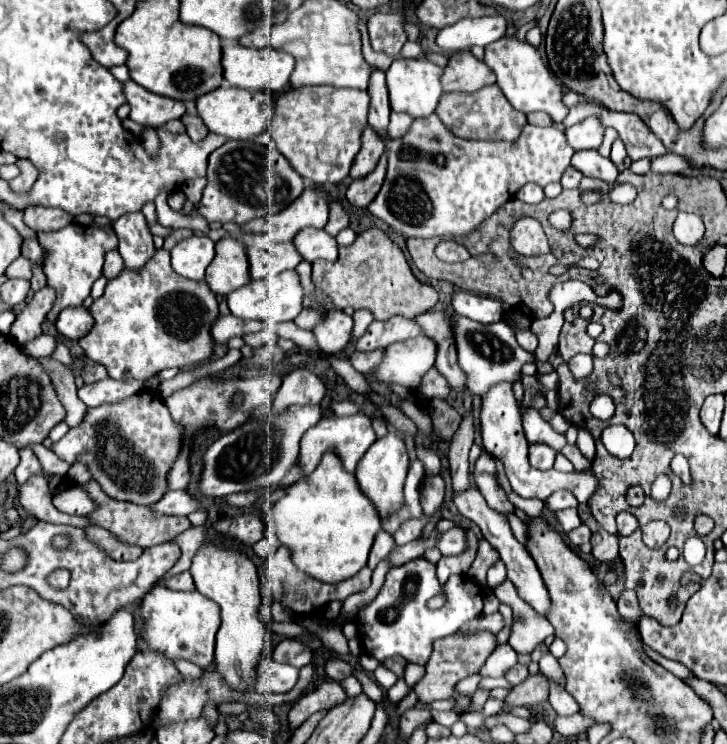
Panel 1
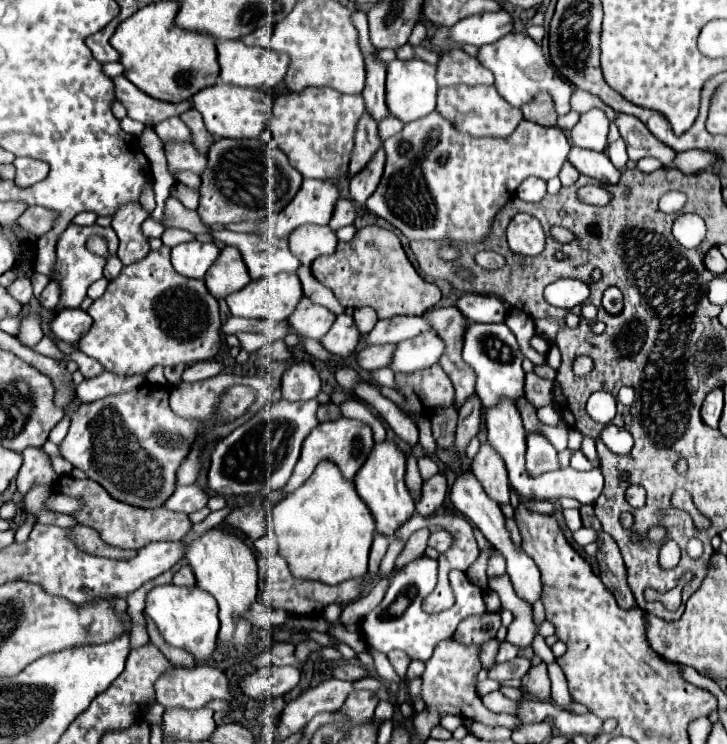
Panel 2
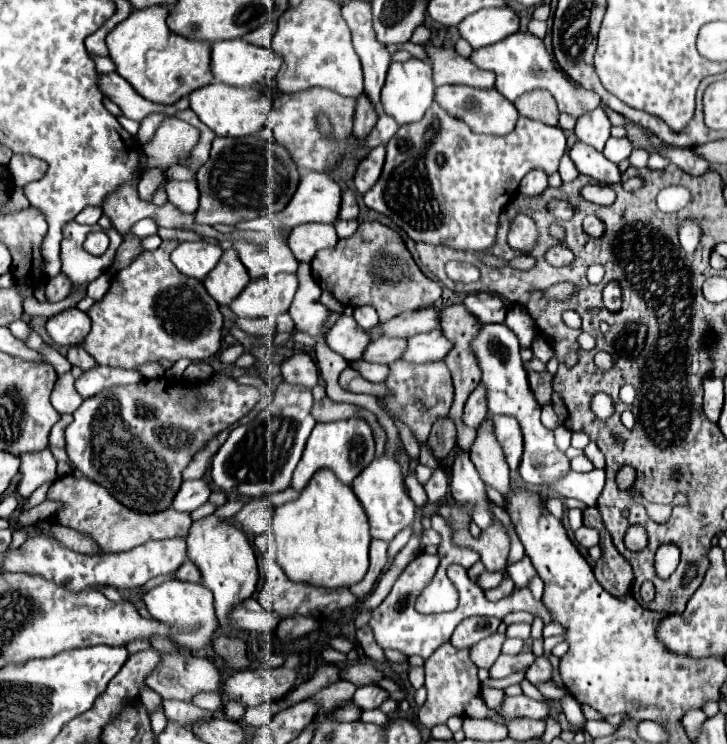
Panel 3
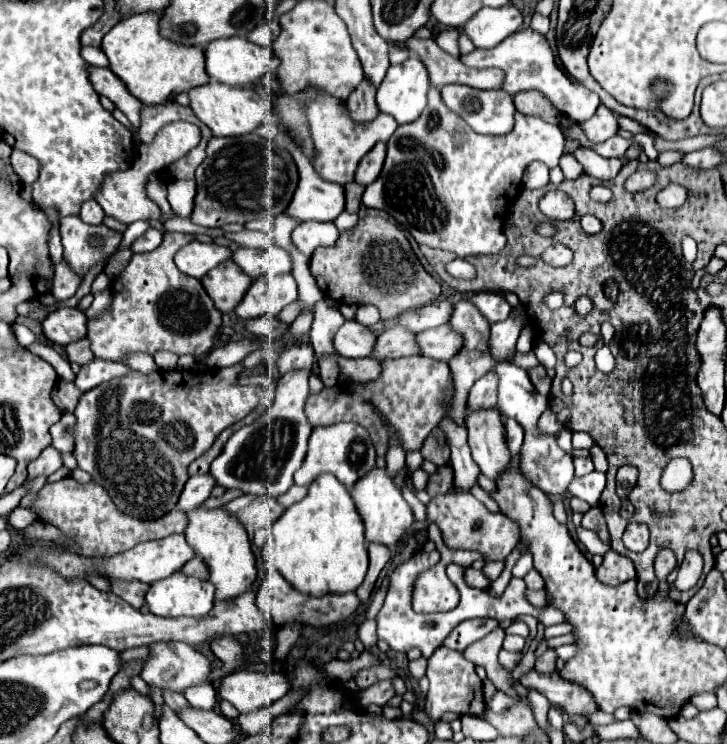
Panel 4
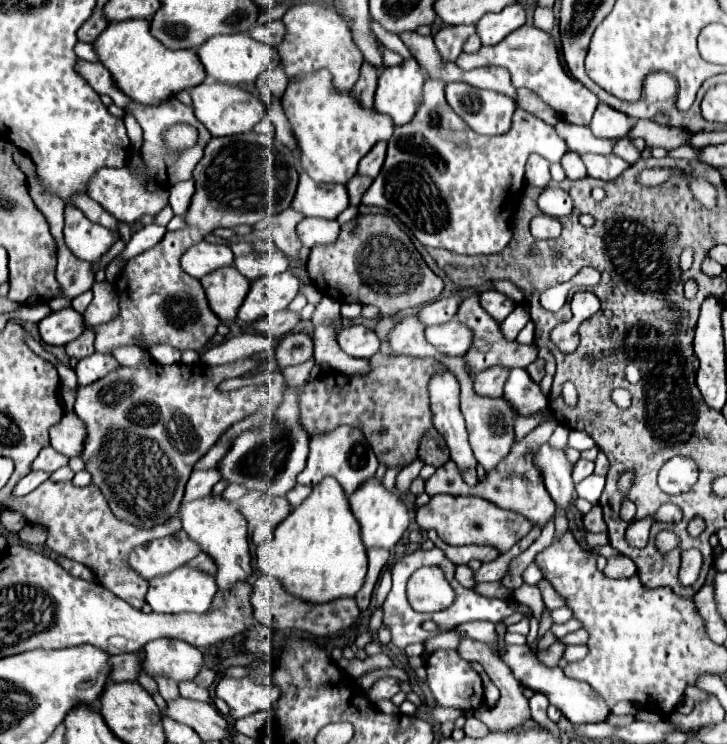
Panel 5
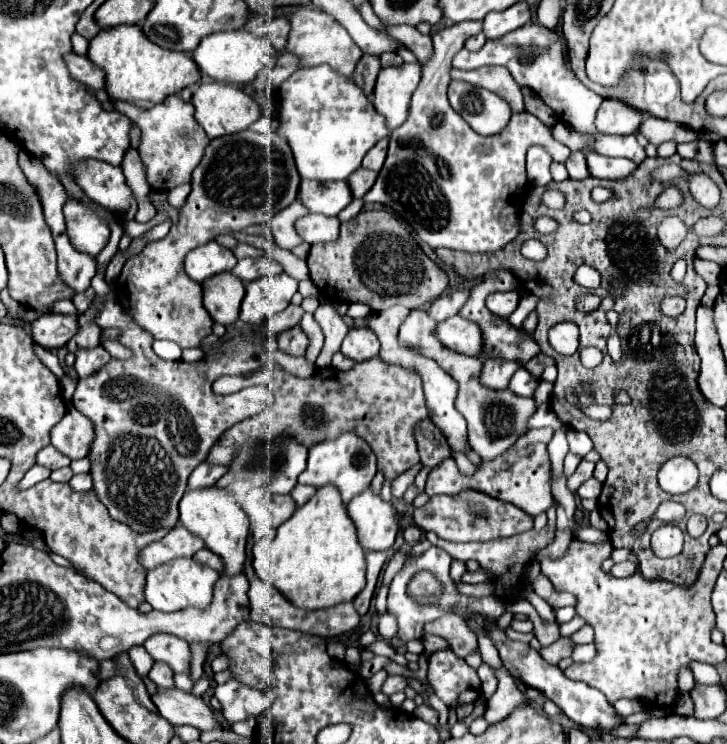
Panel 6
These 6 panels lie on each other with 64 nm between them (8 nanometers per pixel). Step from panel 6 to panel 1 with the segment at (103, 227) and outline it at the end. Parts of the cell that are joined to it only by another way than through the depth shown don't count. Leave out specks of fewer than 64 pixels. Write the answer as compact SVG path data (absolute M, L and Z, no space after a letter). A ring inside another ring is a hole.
M68 224L66 228L60 228L56 232L40 232L38 240L48 250L48 260L44 264L48 286L56 290L56 302L48 314L48 322L54 322L64 308L80 306L90 296L92 284L102 276L104 254L118 246L118 238L116 238L116 232L112 230Z

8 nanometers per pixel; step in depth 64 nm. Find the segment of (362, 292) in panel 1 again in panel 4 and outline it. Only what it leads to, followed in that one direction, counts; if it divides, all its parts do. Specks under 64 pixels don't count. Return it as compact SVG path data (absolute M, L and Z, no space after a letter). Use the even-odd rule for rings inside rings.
M378 216L360 218L354 228L340 234L334 246L316 248L310 258L310 274L316 278L324 296L340 304L374 304L382 320L430 304L442 290L416 258L404 232Z

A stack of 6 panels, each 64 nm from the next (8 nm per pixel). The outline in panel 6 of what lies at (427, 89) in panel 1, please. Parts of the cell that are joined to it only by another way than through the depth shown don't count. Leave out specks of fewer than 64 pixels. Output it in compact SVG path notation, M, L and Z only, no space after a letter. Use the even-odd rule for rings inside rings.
M402 64L380 70L372 94L372 104L376 112L386 118L390 130L398 128L406 120L410 98L418 82L420 82L418 64Z

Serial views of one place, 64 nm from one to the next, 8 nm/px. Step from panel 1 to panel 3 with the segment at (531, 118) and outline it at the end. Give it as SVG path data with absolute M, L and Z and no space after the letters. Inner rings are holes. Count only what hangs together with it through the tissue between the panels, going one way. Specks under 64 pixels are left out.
M532 90L532 92L524 94L522 98L518 98L514 102L514 106L526 118L540 120L540 122L550 124L550 126L558 124L560 112L558 112L556 100L548 92L544 92L544 90Z

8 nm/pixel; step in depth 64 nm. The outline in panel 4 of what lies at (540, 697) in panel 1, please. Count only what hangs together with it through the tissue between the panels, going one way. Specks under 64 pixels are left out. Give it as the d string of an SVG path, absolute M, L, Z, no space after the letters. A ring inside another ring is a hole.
M548 648L542 656L536 658L534 668L540 670L540 672L546 672L546 674L548 674L548 672L554 672L554 670L556 670L556 658L558 658L556 648Z

